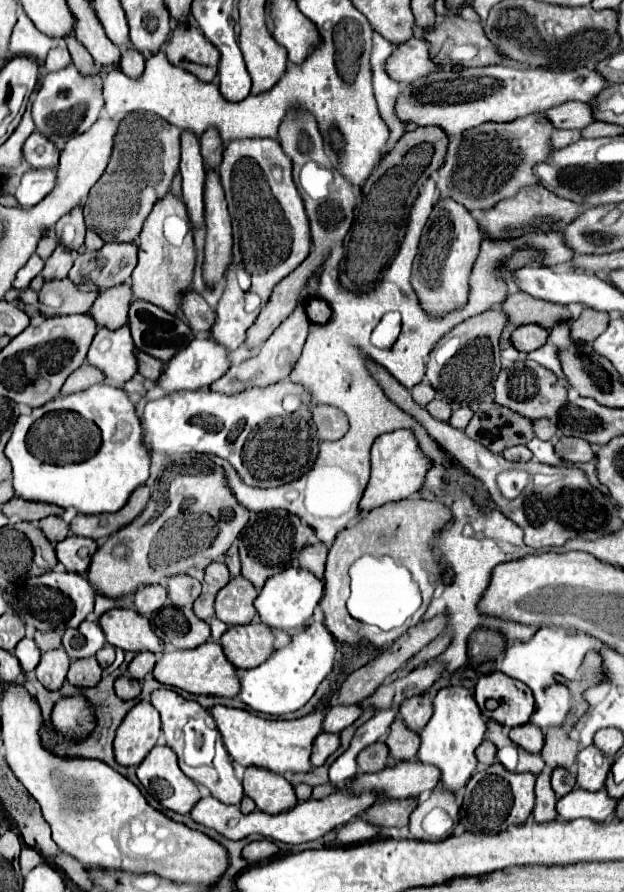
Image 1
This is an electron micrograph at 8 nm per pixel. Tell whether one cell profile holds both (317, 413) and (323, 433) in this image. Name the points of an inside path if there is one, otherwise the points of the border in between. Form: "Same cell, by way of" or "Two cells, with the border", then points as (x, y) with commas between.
Same cell, by way of (324, 423)

